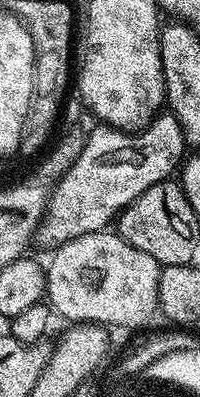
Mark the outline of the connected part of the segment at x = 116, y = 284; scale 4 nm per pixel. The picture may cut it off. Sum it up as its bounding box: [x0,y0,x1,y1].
[45,231,162,329]

